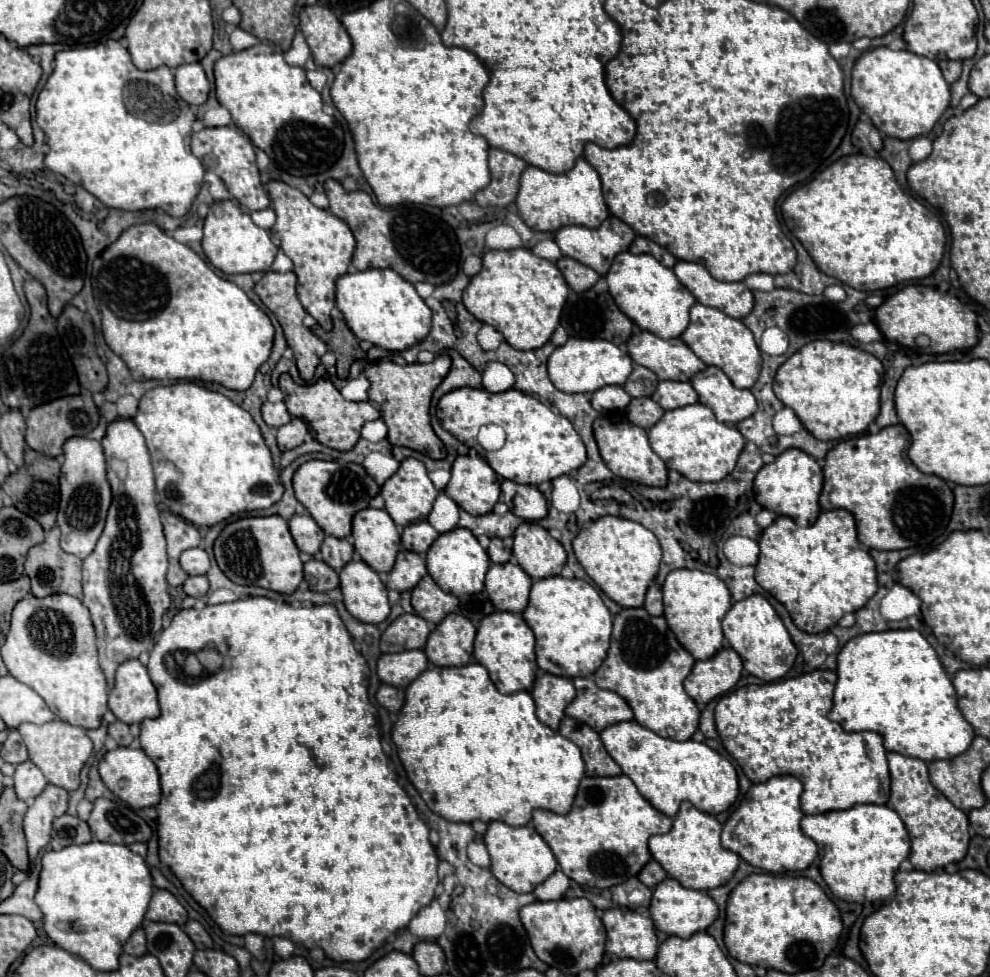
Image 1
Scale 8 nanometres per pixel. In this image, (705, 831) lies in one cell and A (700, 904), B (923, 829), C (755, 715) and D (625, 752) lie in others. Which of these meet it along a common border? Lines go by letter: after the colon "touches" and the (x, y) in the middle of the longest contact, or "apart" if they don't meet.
A: touches (686, 886)
B: apart
C: apart
D: touches (695, 808)

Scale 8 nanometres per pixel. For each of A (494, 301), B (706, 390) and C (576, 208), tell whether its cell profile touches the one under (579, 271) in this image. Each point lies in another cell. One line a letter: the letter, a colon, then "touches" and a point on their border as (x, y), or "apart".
A: touches (563, 277)
B: apart
C: apart

